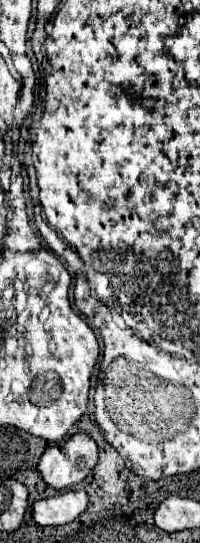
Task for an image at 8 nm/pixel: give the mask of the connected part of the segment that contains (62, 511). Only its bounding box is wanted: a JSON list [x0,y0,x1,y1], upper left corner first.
[32,489,88,525]

